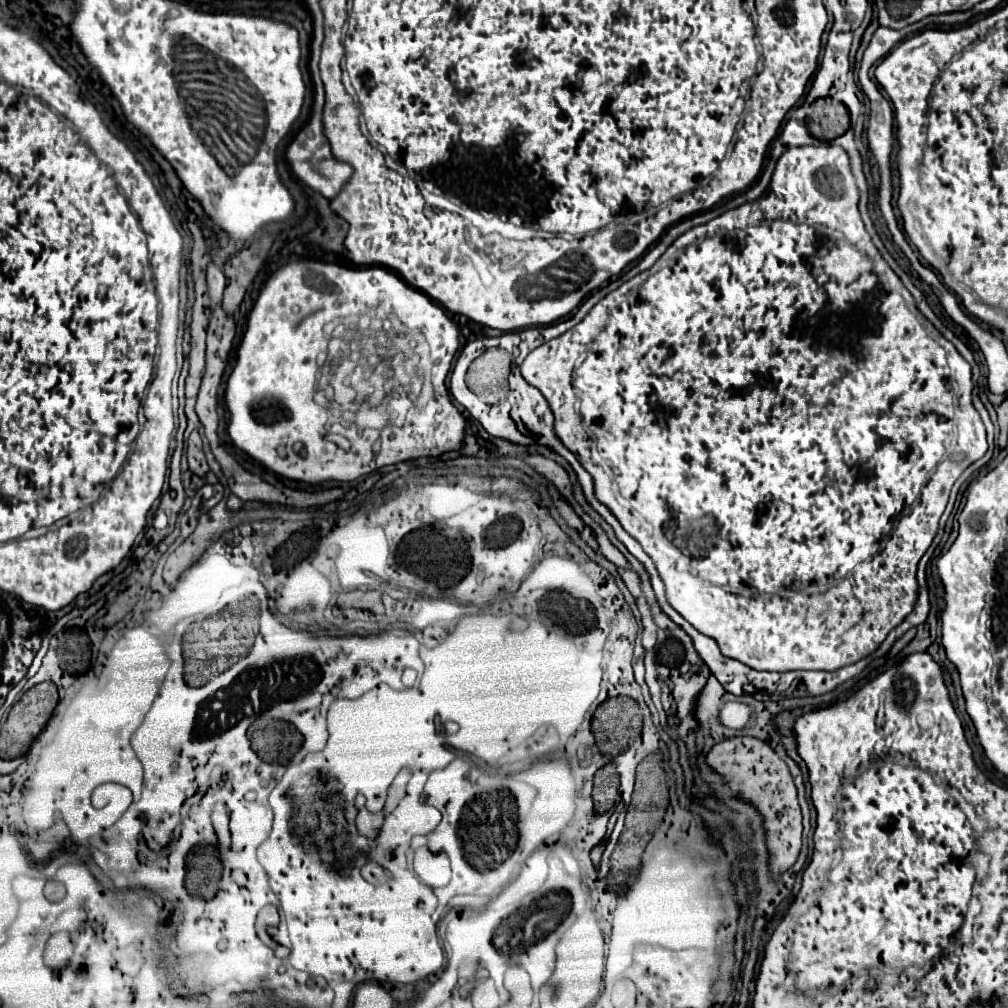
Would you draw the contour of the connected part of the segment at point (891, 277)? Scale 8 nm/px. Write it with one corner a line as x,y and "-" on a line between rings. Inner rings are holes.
821,144
821,146
799,146
799,148
791,148
787,150
779,162
777,168
773,172
771,184
767,188
767,192
751,202
751,204
741,204
737,208
731,208
727,212
723,212
721,216
713,218
711,222
691,228
685,234
681,234
667,250
665,254
655,262
655,266
651,266
649,270
637,274
635,278
631,278
629,282
621,284
617,290
609,292
603,300
599,300
589,314
571,330
567,330
565,334
545,342
543,346
539,346
537,350
533,350
521,368
521,376
527,384
535,386
547,400
553,416
555,416
555,424
553,430
557,434
557,438
563,442
565,448
573,450
575,458
581,462
581,466
593,476
593,490
595,490
595,498
605,504
611,514
619,520
619,524
623,526
623,530
627,530
645,550
645,554
651,556
651,560
657,566
657,572
665,584
665,596
667,602
701,634
713,638
719,648
721,654
727,658
733,658
737,662
743,662
745,666
753,668
753,670
767,670
767,672
789,672
789,670
825,670
825,672
833,672
839,670
843,666
849,666
861,658
865,658
867,654
871,654
885,638
887,634
899,626
907,614
911,614
915,602
917,602
917,580
915,580
915,572
917,572
917,564
921,560
921,556
927,552
927,548
931,546
937,528
939,528
939,518
943,514
949,500
949,492
951,486
955,484
955,480
961,476
961,472
971,466
973,462
977,462
979,458
985,456
987,452
987,440
985,440
985,426
977,414
972,404
972,372
971,366
967,364
967,360
955,350
955,346
951,342
947,342
937,329
917,310
913,296
903,285
903,282
895,276
895,272
889,268
889,264
883,260
881,252
875,248
875,244
871,242
869,232
865,230
865,224
861,220
859,214
859,188
855,184
855,176
851,172
851,162
849,162
849,154
841,148
841,146
831,146
831,144
-
817,302
833,302
835,306
817,306
-
757,594
768,594
767,599
761,600

